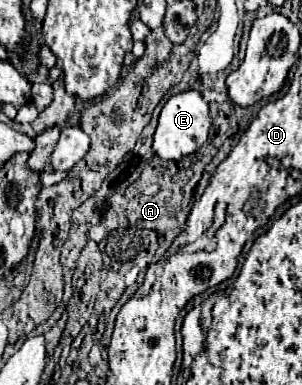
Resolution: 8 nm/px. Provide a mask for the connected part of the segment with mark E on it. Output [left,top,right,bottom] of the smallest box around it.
[152,91,212,161]

